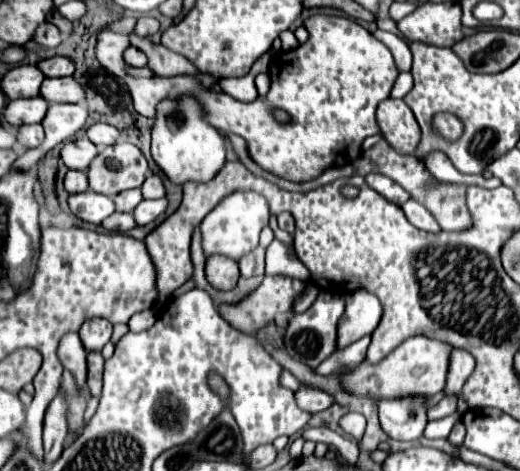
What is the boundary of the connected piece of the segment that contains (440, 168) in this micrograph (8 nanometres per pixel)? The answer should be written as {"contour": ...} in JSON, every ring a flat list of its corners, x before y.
{"contour":[[441,151,427,153,423,163,425,163,427,169,429,169,437,179,441,179,441,181,465,183,465,185,483,185,483,187,487,187,487,189,493,189,493,187,499,187,499,185,501,185,501,181,495,179,495,177,485,179,483,175,461,175]]}

